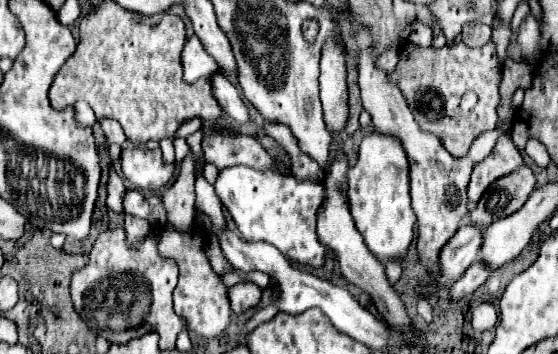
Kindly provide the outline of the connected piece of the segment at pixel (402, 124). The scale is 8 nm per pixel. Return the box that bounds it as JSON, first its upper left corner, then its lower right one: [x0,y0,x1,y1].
[358,48,512,272]

